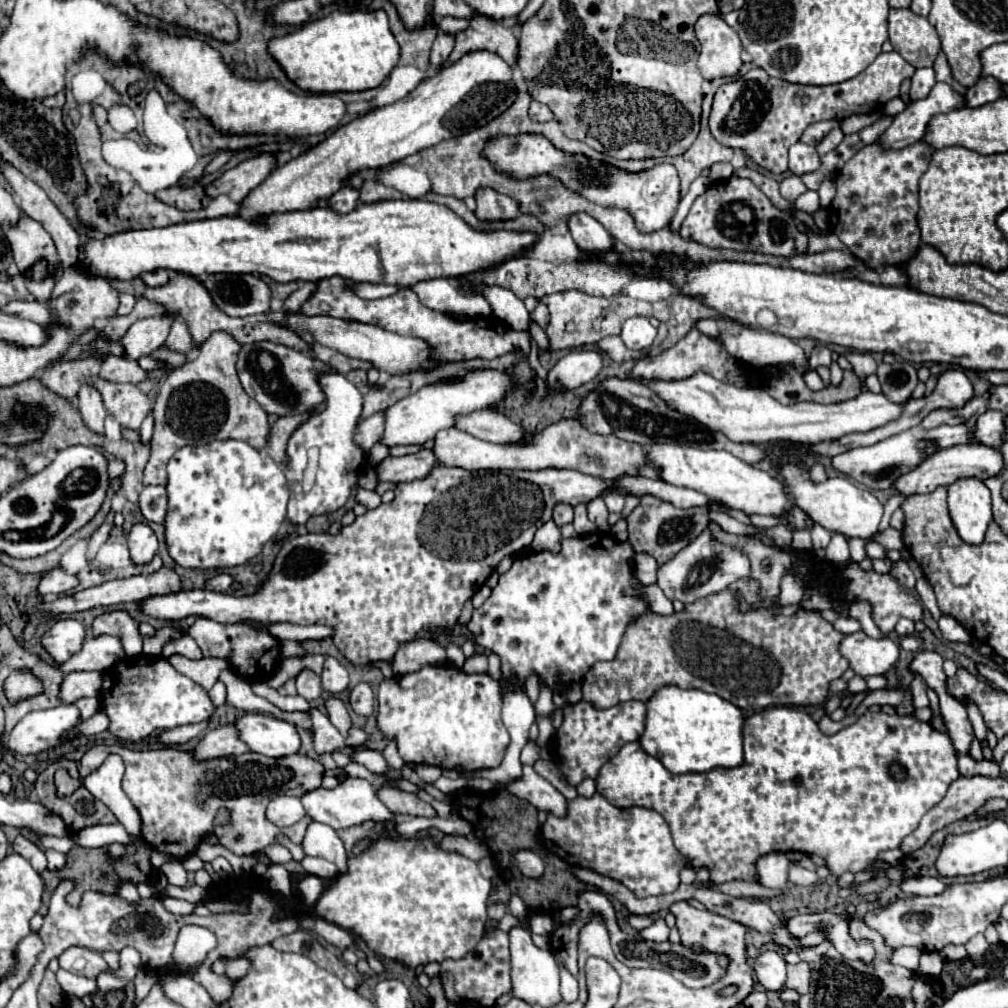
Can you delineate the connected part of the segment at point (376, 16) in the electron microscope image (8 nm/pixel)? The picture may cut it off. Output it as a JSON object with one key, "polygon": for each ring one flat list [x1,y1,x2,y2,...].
{"polygon":[[352,11,330,13,324,19,302,25,298,31,270,41,272,57,284,67,286,75,304,91,312,93,338,93,338,91,366,91,380,87,400,59,400,45,394,39,386,11]]}

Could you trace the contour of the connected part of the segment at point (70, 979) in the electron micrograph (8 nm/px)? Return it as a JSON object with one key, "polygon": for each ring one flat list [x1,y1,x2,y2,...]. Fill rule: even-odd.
{"polygon":[[58,969,56,977,64,985,64,991,82,991,82,995,86,993,86,979,84,977,78,977,78,975,64,971,64,969]]}

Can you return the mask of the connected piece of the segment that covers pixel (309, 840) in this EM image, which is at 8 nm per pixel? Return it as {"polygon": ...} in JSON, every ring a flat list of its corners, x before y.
{"polygon":[[312,821,308,825,308,829,306,829,306,835,304,835,304,841,302,841,302,849,310,857,322,857,322,859,328,859,328,861,336,863,340,873,348,871,344,841,340,839,338,831,332,829,330,825]]}

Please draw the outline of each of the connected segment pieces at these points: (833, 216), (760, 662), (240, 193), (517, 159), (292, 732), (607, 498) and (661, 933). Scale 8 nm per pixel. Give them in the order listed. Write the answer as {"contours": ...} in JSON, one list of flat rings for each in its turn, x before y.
{"contours":[[[918,141,904,149,882,149,880,145,868,145,858,151,836,175,836,197,828,207,830,225,834,235,870,269,880,269,880,265,896,265,910,259,920,245,920,229,916,221,918,213,918,181,928,169,932,151,924,141]],[[752,579,736,581,736,583,732,583,726,591,720,591,718,595,710,595,710,599,698,599,698,603,686,605,686,609,684,609,682,613,674,613,674,615,670,615,670,617,662,617,662,615,658,615,658,613,646,613,646,615,642,615,642,619,636,619,636,621,634,621,634,627,630,627,630,631,626,631,626,635,624,635,624,639,622,639,622,647,618,649,616,659,610,661,610,663,596,663,594,669,584,677,584,681,582,681,584,701,592,703,592,705,598,707,598,709,606,709,606,707,614,707,614,705,618,705,618,703,632,701,632,699,648,701,648,699,652,697,652,693,658,691,660,687,664,687,664,685,676,685,676,687,702,689,702,691,710,691,710,693,722,695,724,699,730,699,730,703,738,703,738,707,742,707,742,709,752,709,752,711,760,711,760,709,776,707,776,705,792,705,792,707,816,707,816,705,822,705,822,703,824,703,824,697,828,695,830,681,842,677,842,673,848,669,846,659,842,659,842,655,838,653,838,643,840,643,840,639,842,639,844,635,838,633,838,631,834,631,834,627,832,627,830,623,826,623,818,613,806,611,806,609,800,609,800,611,794,613,792,617,778,617,774,607,772,607,772,609,754,609,754,611,748,611,748,613,740,613,740,611,736,611,736,607,734,607,736,595,740,595,742,599,748,599,748,603,758,601,760,597,758,597,758,585,756,585,756,581,752,581]],[[262,153,258,157,246,159,240,165,236,165,234,169,226,171,220,179,212,181,206,187,206,195,218,197,226,193,232,201,240,203,252,189,256,189,268,177,274,165,276,165,276,157,272,153]],[[520,133,520,135,496,135,486,141,482,157,488,159,496,173,506,175,514,181,532,179,538,175,548,175,560,181,568,191,596,203,602,207,624,209,634,217,640,233,660,231,670,225,678,201,680,201,680,177,674,165,658,163,652,169,630,173,616,165,590,159,582,153,566,153,552,145,540,133]],[[248,713,234,721,250,751,266,757,286,757,300,749,300,733,296,725,280,721,264,713]],[[608,493,604,495,604,503,610,513,620,513,624,507,624,497,620,493]],[[656,919,650,927,642,929,640,931,640,937,646,939,646,941,656,941,656,943,662,943,662,941,668,941,670,929,666,925,664,919]]]}

